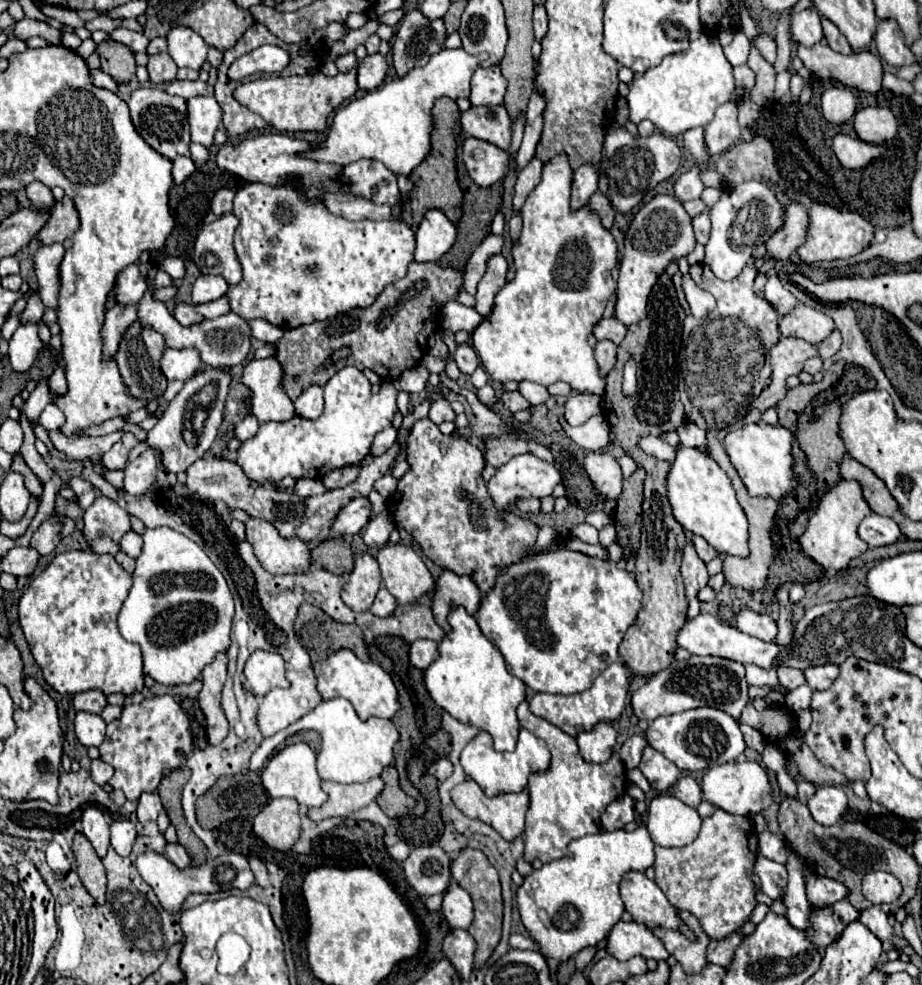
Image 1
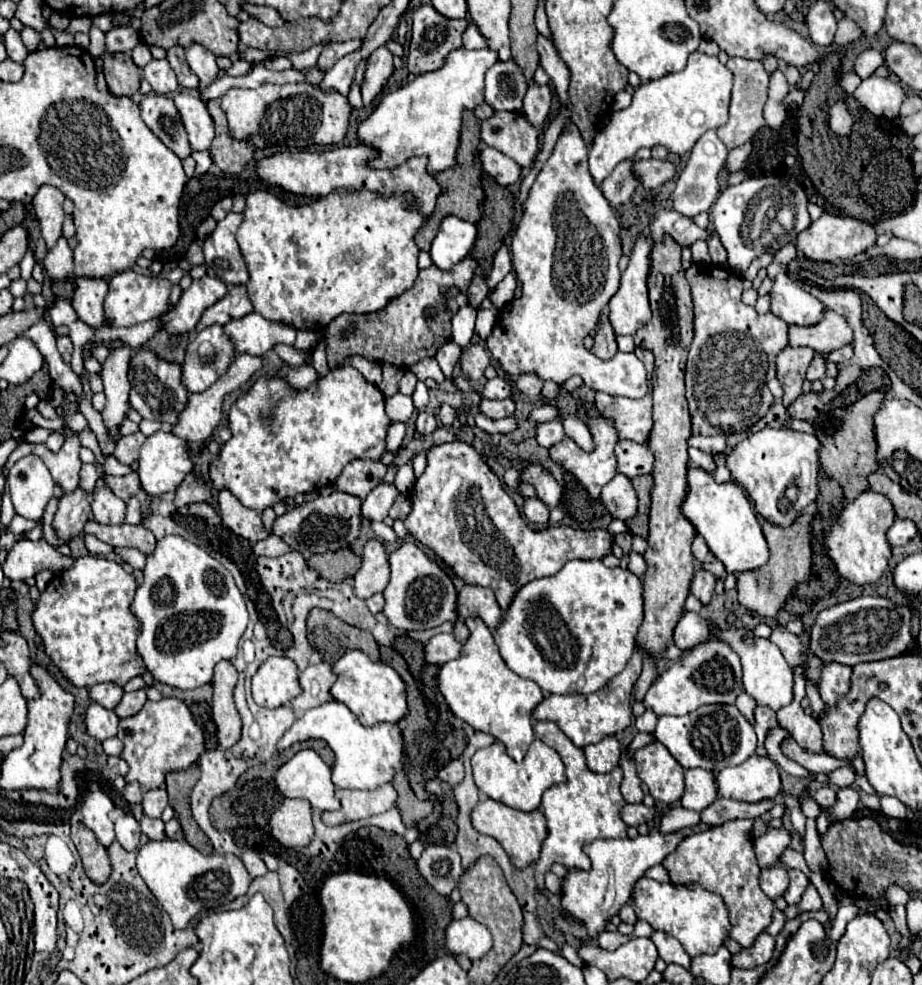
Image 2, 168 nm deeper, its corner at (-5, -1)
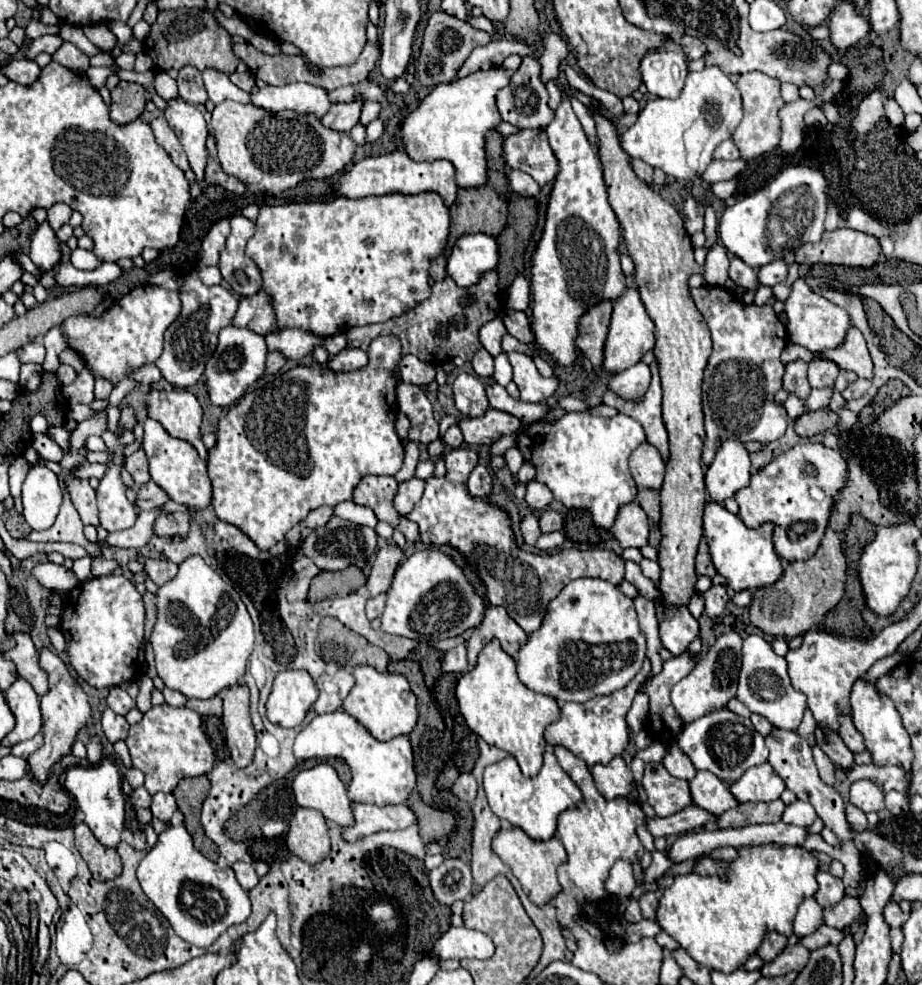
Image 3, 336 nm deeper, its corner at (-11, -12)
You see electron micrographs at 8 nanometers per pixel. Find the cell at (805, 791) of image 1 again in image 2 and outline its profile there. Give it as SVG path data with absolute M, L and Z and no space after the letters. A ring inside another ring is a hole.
M823 786L823 788L817 788L815 792L813 792L813 798L817 800L817 804L819 806L831 806L833 802L835 802L835 790L833 788L829 788L829 786Z

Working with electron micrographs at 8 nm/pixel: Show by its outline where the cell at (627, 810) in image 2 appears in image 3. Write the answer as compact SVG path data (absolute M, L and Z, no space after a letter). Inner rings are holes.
M689 805L687 809L671 815L671 817L653 817L647 819L647 829L653 837L667 837L667 835L683 835L693 829L705 827L705 823L717 821L717 817L697 805Z

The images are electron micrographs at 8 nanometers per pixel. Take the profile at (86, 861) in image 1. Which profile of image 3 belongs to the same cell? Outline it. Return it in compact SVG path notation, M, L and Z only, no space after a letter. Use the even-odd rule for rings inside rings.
M79 823L75 827L75 847L79 849L81 857L87 861L97 881L115 879L121 873L121 857L117 849L101 845L85 823Z

